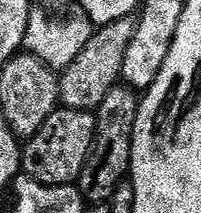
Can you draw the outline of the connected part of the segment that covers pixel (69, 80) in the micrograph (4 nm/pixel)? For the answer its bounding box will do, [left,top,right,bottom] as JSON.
[59,17,136,112]

